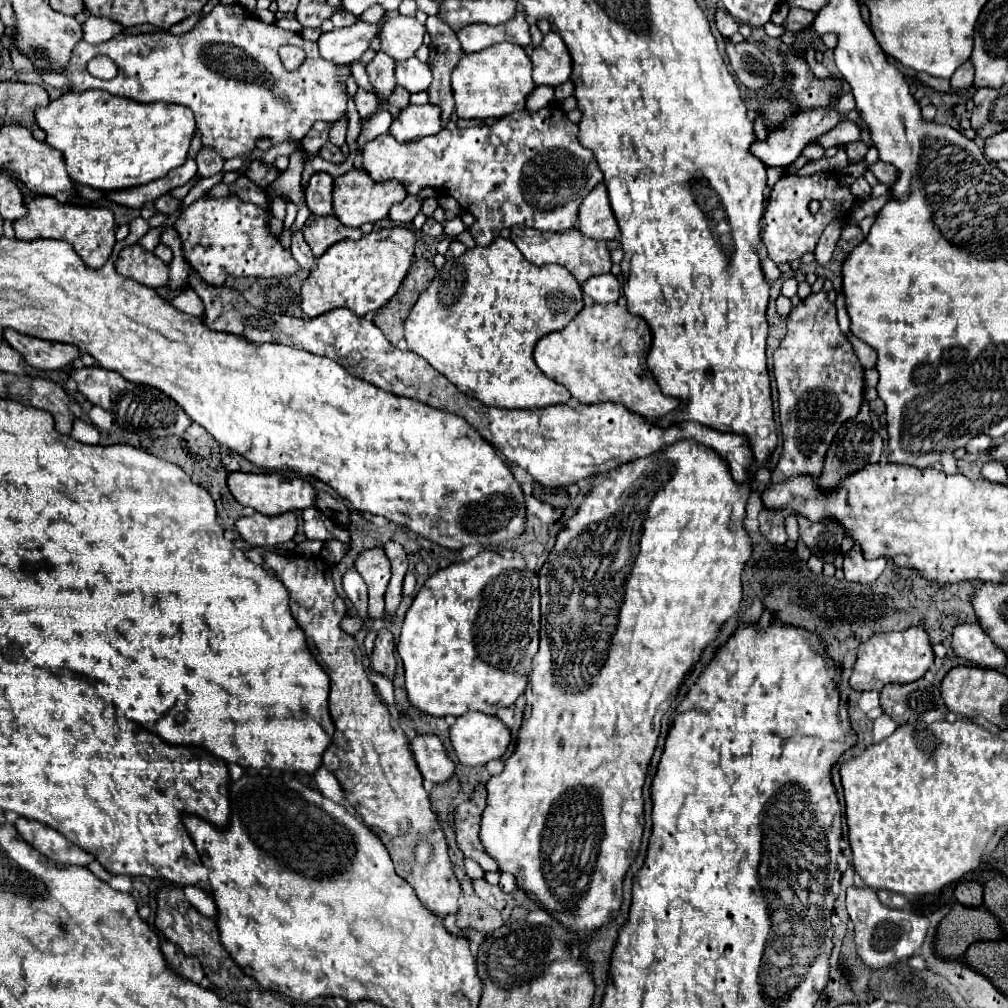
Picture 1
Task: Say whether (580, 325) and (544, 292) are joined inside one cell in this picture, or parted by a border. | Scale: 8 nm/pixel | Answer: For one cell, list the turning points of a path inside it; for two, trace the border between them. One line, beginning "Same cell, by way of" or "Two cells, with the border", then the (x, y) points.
Two cells, with the border (534, 357), (534, 347), (544, 335), (564, 329), (585, 307)

